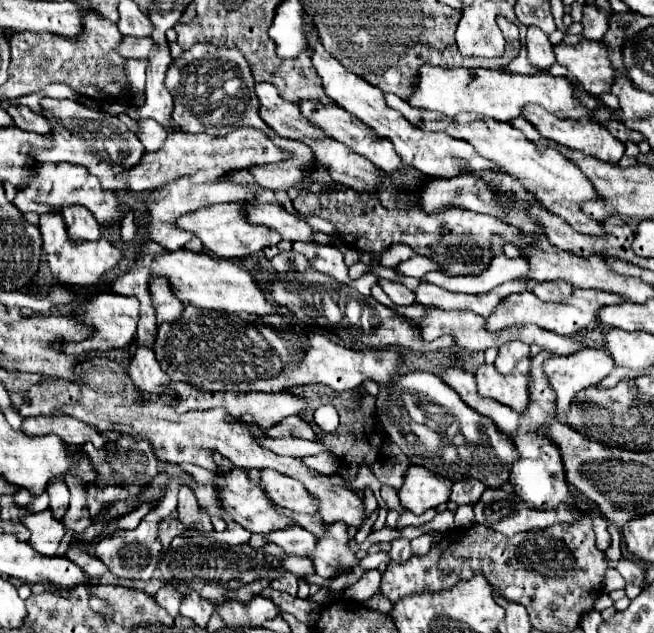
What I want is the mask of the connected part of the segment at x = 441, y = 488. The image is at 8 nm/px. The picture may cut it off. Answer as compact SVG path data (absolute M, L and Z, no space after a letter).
M411 464L405 470L403 486L399 488L401 504L413 514L423 514L429 508L437 508L447 502L451 494L451 480L435 474L423 466Z

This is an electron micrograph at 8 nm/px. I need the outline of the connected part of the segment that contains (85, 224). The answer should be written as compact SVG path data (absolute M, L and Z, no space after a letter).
M69 206L61 210L61 216L65 220L67 236L77 242L77 240L99 240L103 236L101 226L97 220L93 220L93 214L81 206Z

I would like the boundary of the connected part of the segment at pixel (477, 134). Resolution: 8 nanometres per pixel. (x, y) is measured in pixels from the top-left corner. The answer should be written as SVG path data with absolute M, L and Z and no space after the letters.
M423 112L423 128L425 130L443 130L451 134L453 138L463 138L475 146L475 150L493 162L497 162L503 170L503 174L509 174L517 178L525 190L537 196L537 200L547 208L551 214L561 216L571 224L577 232L591 234L591 236L605 236L605 226L589 216L583 214L581 206L589 200L597 200L597 192L593 192L593 184L589 184L589 178L583 176L583 172L573 166L565 156L559 154L555 148L545 148L543 152L523 136L521 130L513 128L509 122L495 122L485 120L477 114L457 114L457 116L445 116L437 112Z

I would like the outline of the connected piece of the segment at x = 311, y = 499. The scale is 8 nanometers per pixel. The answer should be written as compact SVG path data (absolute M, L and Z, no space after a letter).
M263 470L259 484L277 506L283 506L299 514L317 514L319 510L317 496L305 492L303 484L289 476L281 476L273 470Z

